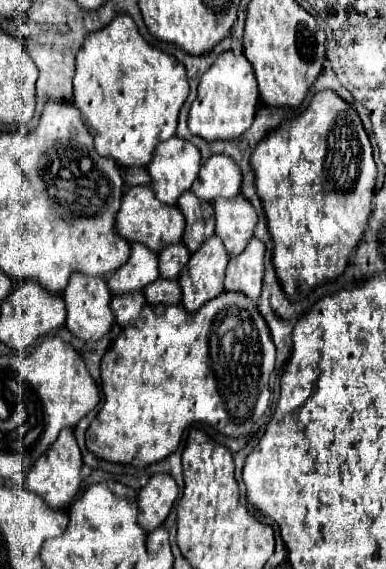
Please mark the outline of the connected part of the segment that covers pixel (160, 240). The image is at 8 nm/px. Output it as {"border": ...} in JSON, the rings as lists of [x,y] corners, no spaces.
{"border":[[[133,186],[127,190],[121,202],[121,210],[117,212],[117,232],[125,240],[141,242],[149,246],[153,252],[159,252],[161,248],[173,242],[181,242],[183,230],[185,230],[185,218],[181,218],[181,210],[177,210],[177,206],[157,202],[149,186]]]}

